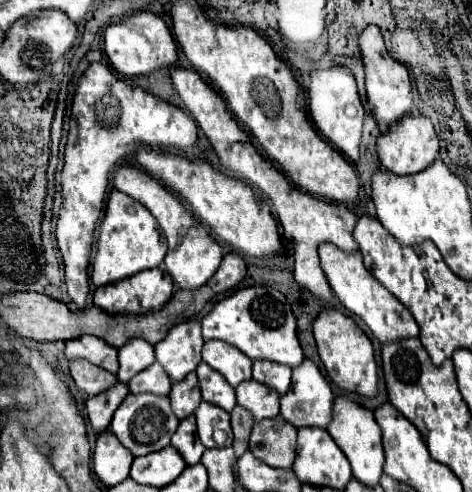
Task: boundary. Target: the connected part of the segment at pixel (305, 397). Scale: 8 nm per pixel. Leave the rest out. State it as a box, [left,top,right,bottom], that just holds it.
[280,358,334,428]

